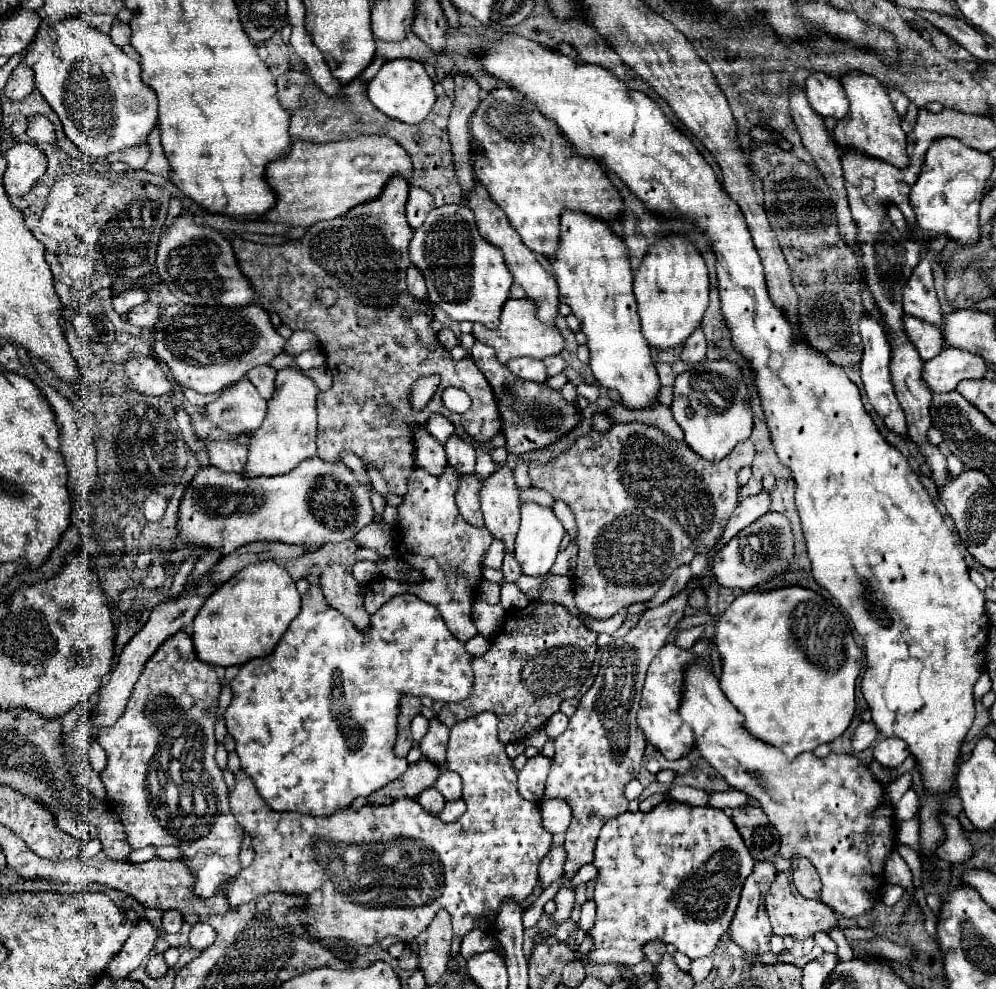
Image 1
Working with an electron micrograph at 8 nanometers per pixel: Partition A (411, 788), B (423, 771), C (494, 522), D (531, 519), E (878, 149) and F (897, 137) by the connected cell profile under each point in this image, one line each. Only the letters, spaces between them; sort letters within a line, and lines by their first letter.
A B
C
D
E F

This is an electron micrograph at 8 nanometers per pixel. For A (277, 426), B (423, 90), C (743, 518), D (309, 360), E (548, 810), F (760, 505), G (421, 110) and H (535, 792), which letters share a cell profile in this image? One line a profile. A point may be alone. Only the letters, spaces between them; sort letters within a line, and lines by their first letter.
A
B G
C F
D
E
H

